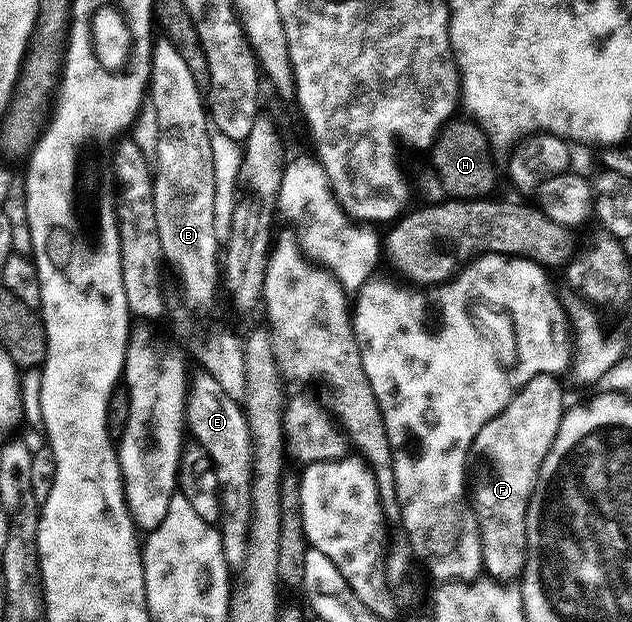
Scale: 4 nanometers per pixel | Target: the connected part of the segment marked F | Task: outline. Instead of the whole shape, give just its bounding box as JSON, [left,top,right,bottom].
[469,374,565,582]

